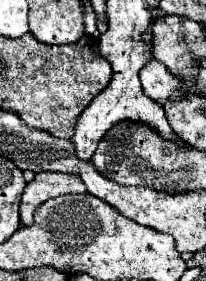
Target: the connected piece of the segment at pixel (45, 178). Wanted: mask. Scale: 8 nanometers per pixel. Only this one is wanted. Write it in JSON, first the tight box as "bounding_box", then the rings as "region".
{"bounding_box":[21,173,85,223],"region":[[[35,173],[35,179],[27,183],[21,197],[21,223],[33,223],[33,211],[45,199],[53,199],[65,193],[85,193],[85,185],[79,175],[69,173]]]}

